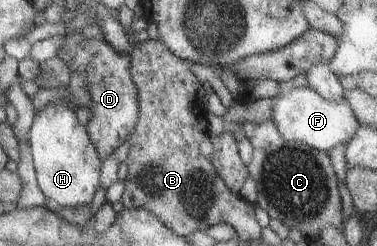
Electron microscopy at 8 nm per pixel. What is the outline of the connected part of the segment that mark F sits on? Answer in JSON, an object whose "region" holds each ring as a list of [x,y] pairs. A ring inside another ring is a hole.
{"region":[[[282,83],[279,92],[270,99],[270,118],[281,138],[287,141],[301,142],[321,152],[329,152],[329,149],[337,144],[347,144],[359,128],[359,122],[351,108],[345,104],[344,98],[329,102],[310,87],[293,87],[289,83]]]}

